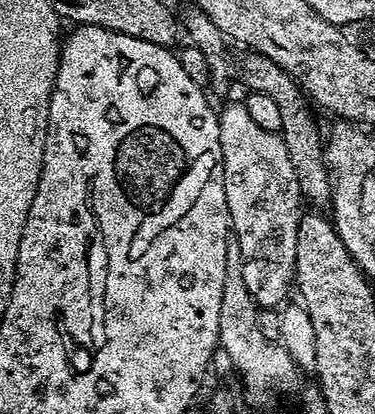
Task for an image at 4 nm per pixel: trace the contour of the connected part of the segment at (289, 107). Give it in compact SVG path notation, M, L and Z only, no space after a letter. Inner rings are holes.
M249 52L248 58L244 61L244 81L253 93L270 95L274 103L278 103L278 111L282 111L282 127L280 133L286 143L286 151L290 155L290 163L300 180L300 187L305 198L312 197L313 206L324 207L329 204L332 187L330 184L330 174L326 168L324 159L325 142L322 140L322 129L316 126L316 117L304 106L306 94L297 85L295 79L278 63L266 59L260 53Z

